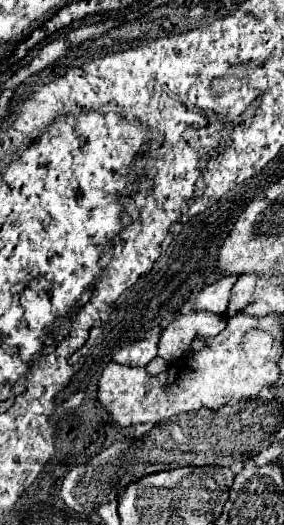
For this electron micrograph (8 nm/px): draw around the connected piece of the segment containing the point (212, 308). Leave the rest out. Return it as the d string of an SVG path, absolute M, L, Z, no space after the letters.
M229 276L229 278L223 278L219 282L203 288L193 300L193 310L209 310L209 312L223 316L229 306L231 288L235 282L237 282L237 276Z

